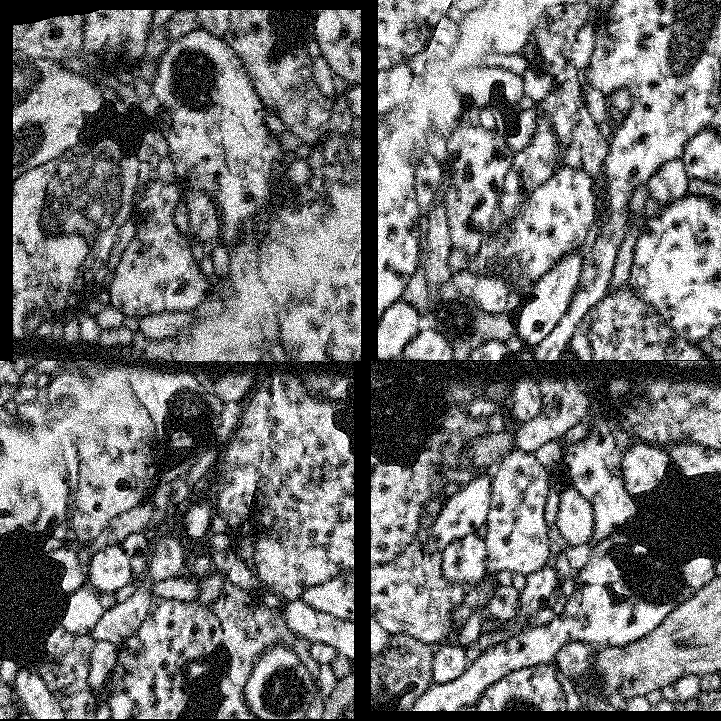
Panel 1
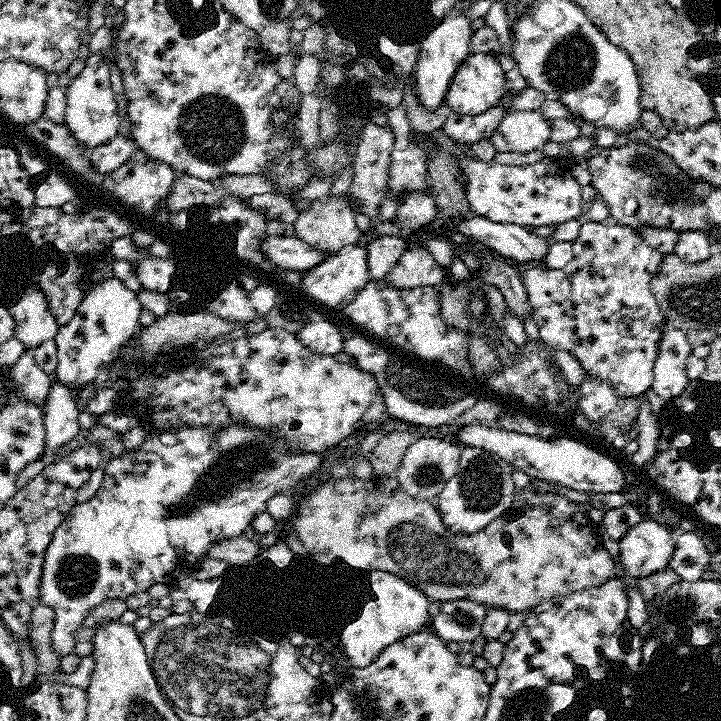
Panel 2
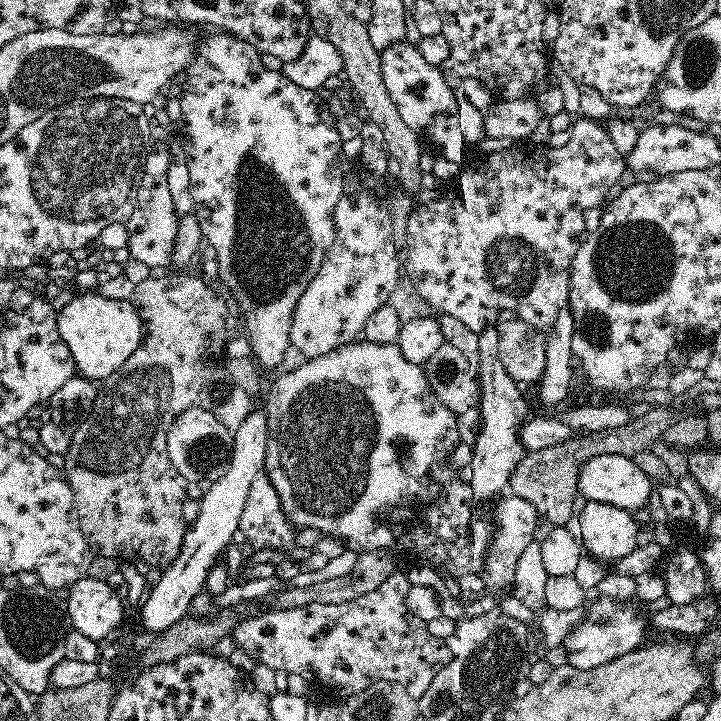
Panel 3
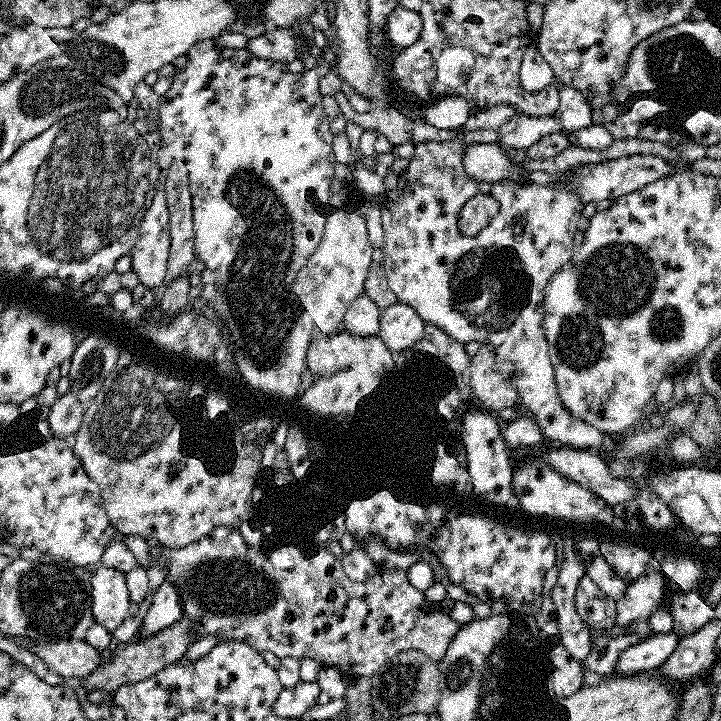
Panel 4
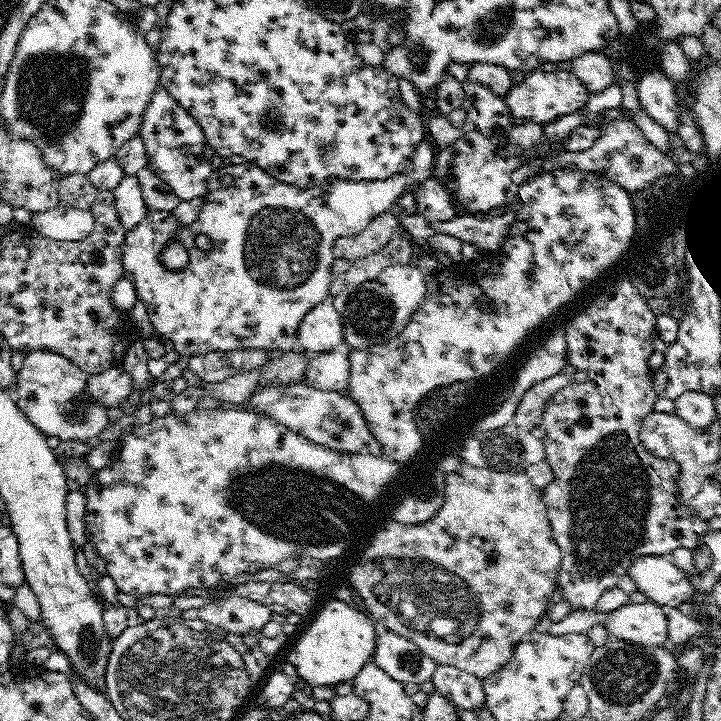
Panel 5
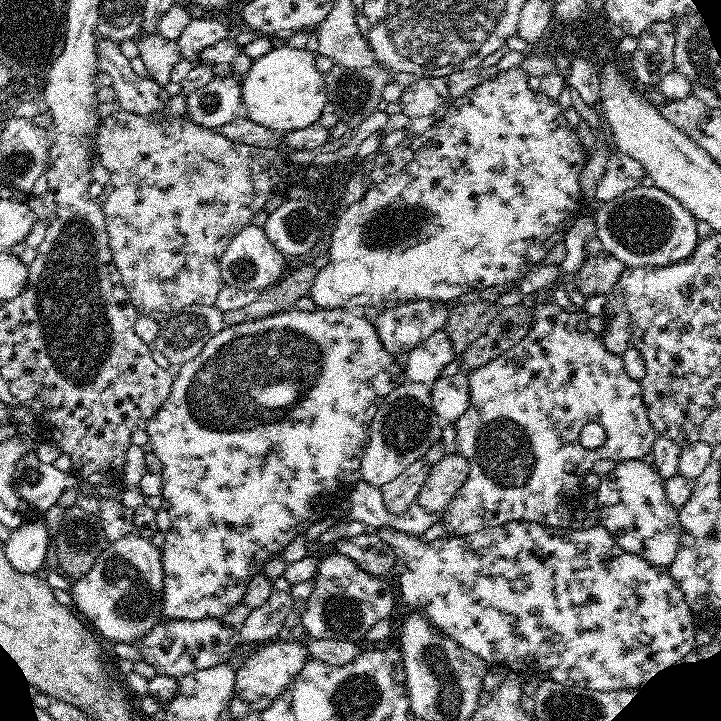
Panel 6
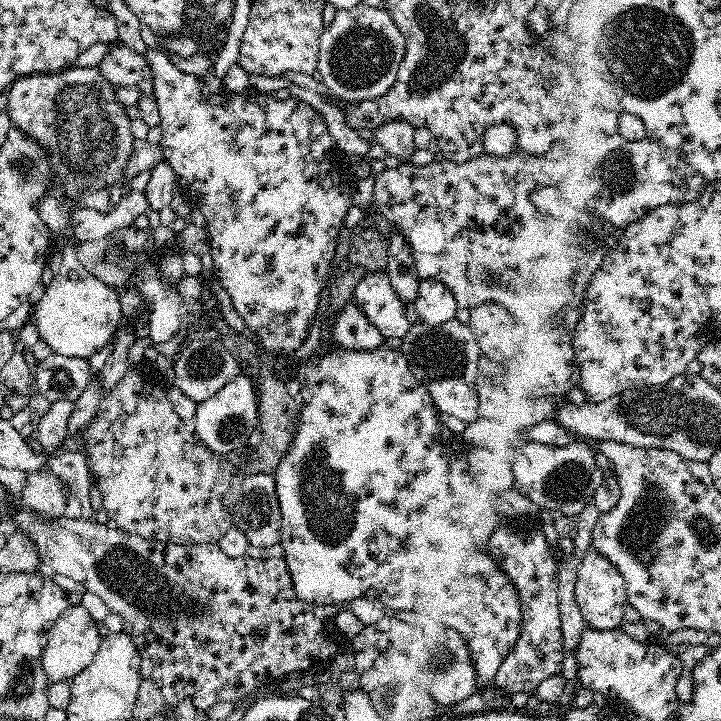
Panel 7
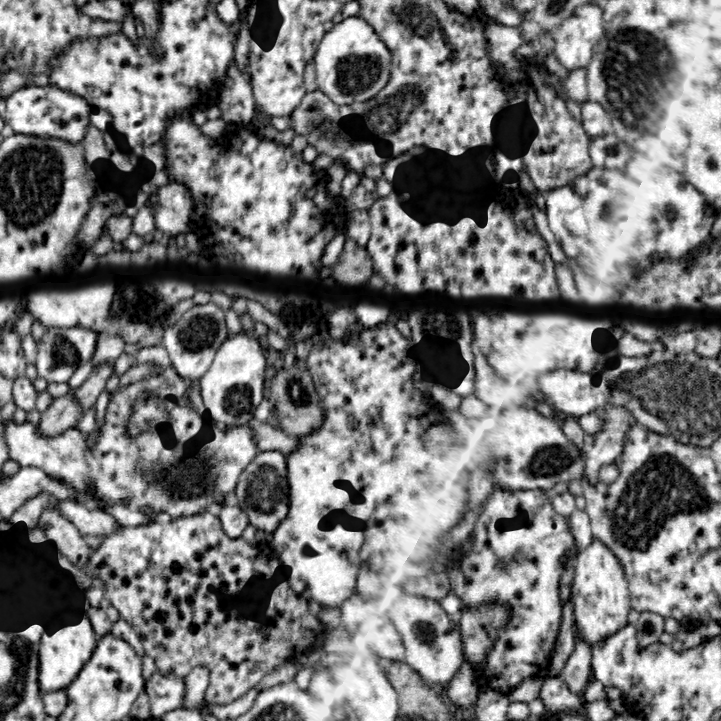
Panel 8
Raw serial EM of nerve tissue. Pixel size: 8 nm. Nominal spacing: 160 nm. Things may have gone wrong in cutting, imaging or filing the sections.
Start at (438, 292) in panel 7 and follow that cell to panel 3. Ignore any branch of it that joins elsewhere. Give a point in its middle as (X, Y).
(418, 339)

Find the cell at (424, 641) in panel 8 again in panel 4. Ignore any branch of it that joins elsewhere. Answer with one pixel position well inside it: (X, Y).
(491, 670)

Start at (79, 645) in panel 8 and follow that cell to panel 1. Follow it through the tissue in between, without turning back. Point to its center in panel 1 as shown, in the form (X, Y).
(110, 570)

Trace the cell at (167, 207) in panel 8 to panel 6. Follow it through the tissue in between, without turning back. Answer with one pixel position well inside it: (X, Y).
(424, 96)

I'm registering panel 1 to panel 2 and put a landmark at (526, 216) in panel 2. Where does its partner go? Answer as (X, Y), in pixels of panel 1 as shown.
(503, 509)

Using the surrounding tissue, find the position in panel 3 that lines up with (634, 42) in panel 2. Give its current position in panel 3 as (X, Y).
(618, 682)

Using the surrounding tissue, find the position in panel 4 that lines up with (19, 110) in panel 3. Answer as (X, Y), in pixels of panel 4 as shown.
(21, 136)

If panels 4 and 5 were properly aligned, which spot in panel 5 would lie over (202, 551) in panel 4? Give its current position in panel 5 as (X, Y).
(573, 528)

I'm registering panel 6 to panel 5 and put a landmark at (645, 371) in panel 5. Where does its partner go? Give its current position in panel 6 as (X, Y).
(54, 434)

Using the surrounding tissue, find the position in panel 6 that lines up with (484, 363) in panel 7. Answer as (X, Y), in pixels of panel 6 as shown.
(424, 469)

